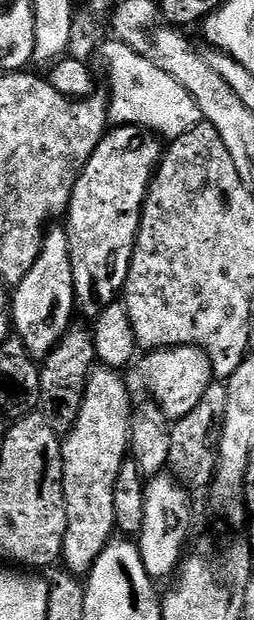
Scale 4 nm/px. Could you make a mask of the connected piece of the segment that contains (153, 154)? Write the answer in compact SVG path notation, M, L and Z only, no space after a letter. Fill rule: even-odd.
M139 126L112 127L99 142L74 185L68 206L67 231L70 236L70 258L73 260L75 300L82 313L84 310L90 316L97 316L104 306L120 297L125 283L119 278L119 270L123 270L125 277L129 276L147 189L151 187L151 180L163 161L164 153L164 143L154 131Z

